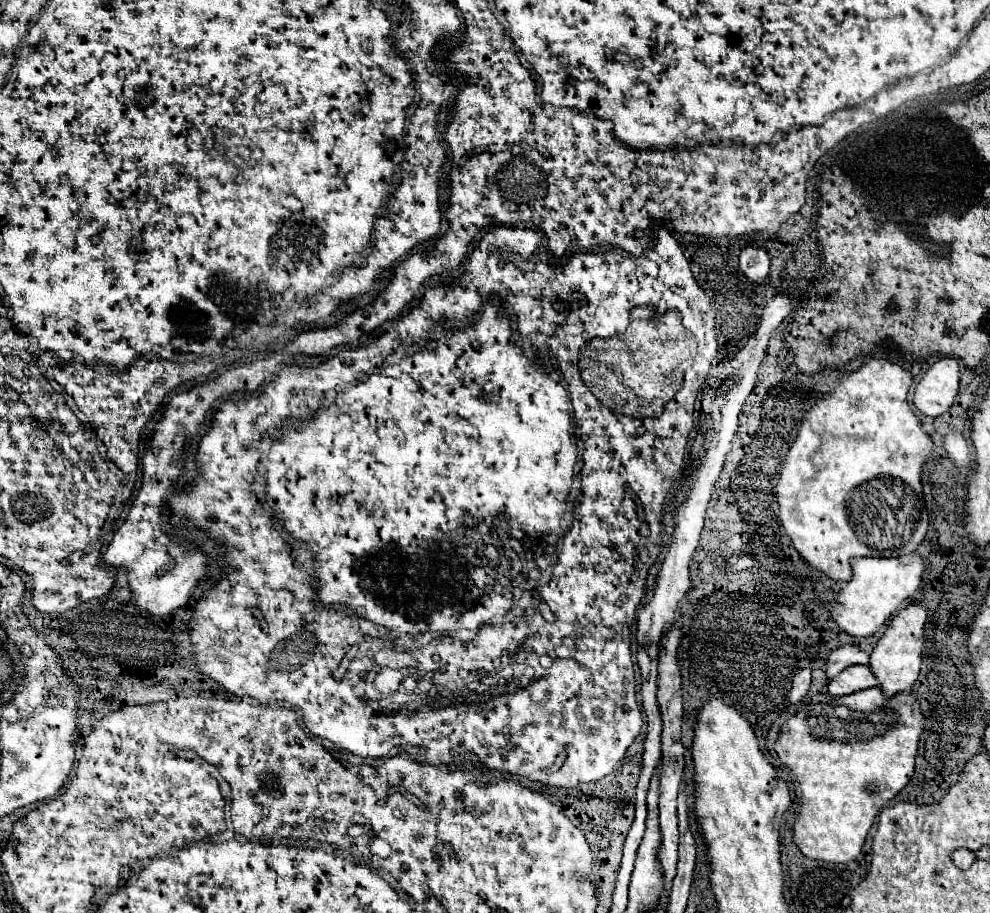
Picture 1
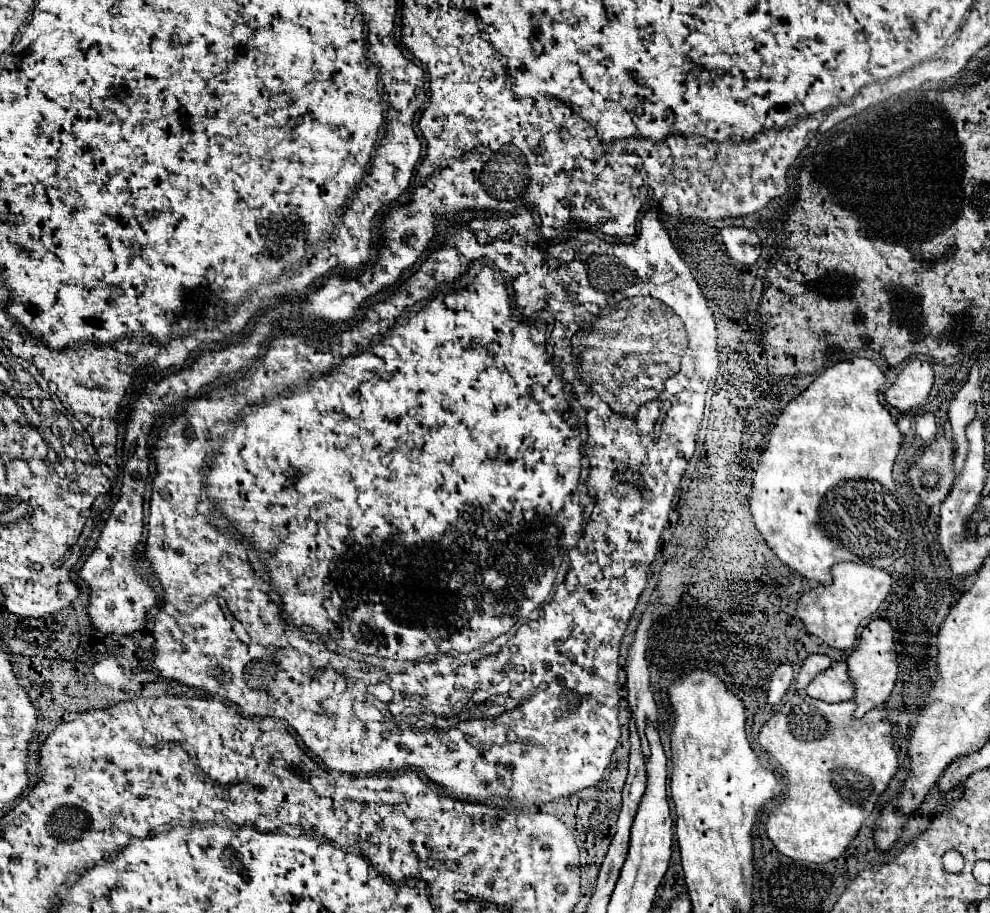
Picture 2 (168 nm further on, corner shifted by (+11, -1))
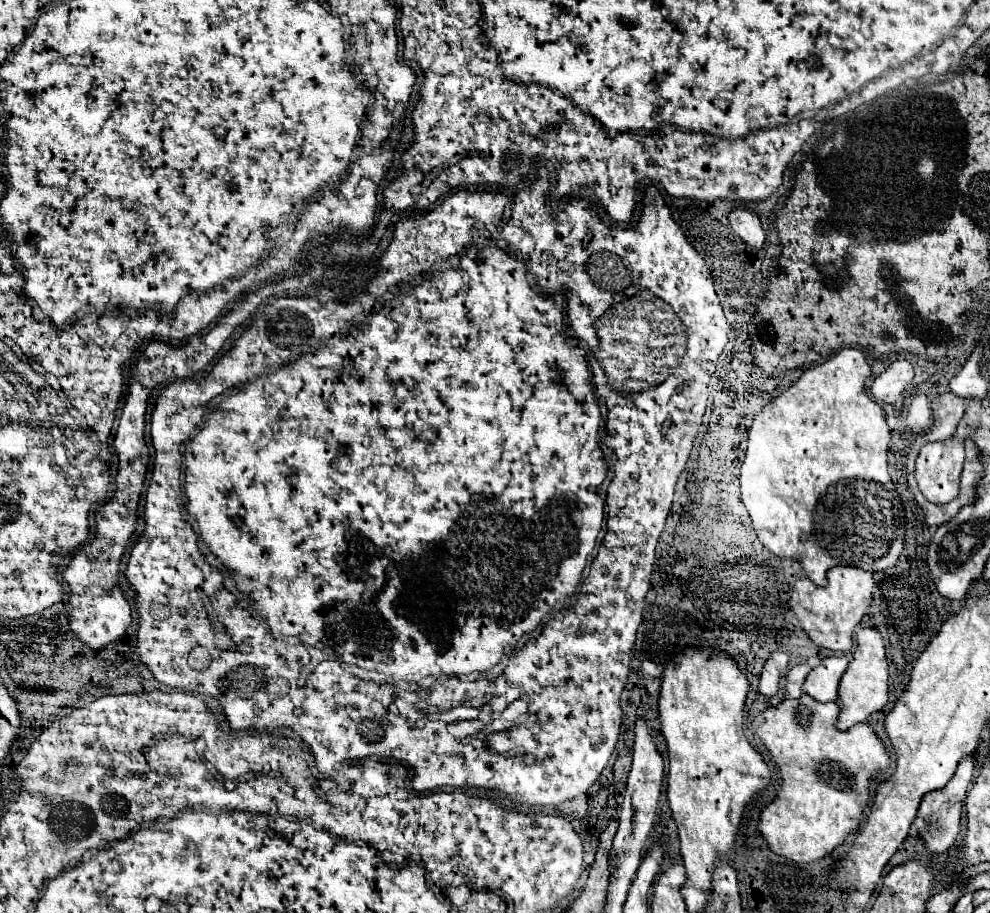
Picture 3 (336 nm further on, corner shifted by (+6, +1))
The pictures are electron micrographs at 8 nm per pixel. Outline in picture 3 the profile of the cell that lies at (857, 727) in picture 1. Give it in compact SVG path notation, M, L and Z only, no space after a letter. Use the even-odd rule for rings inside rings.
M809 694L797 700L783 700L777 706L767 708L755 718L755 734L765 742L775 764L783 772L783 786L777 798L761 812L759 830L765 836L769 848L797 864L821 860L843 844L849 834L855 834L861 826L863 812L871 800L871 782L879 772L889 768L889 750L883 740L873 732L873 726L863 722L849 730L837 728L837 716L841 706L837 702L817 702Z

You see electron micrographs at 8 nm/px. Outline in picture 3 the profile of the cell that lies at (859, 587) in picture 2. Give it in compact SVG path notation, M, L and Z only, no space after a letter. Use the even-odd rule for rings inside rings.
M835 566L827 572L827 586L817 586L811 580L797 580L793 586L791 608L797 614L807 636L823 648L849 652L853 648L853 632L859 626L861 618L869 612L873 602L873 590L877 582L871 572L853 568L853 566Z

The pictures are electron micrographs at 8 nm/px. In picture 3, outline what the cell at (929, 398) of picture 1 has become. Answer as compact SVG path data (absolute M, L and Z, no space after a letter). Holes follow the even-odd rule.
M907 360L893 362L883 374L879 374L871 384L871 394L877 402L895 404L899 396L903 396L903 390L913 384L913 364Z

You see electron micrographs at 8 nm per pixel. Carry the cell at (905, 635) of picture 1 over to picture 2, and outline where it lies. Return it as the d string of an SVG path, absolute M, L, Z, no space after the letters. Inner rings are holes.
M872 620L860 634L858 648L848 656L848 676L852 678L856 692L854 692L854 702L856 702L856 712L854 718L862 718L868 710L878 708L880 704L886 702L890 696L896 676L898 676L898 666L896 666L896 650L894 650L894 640L892 640L892 626L886 620Z

